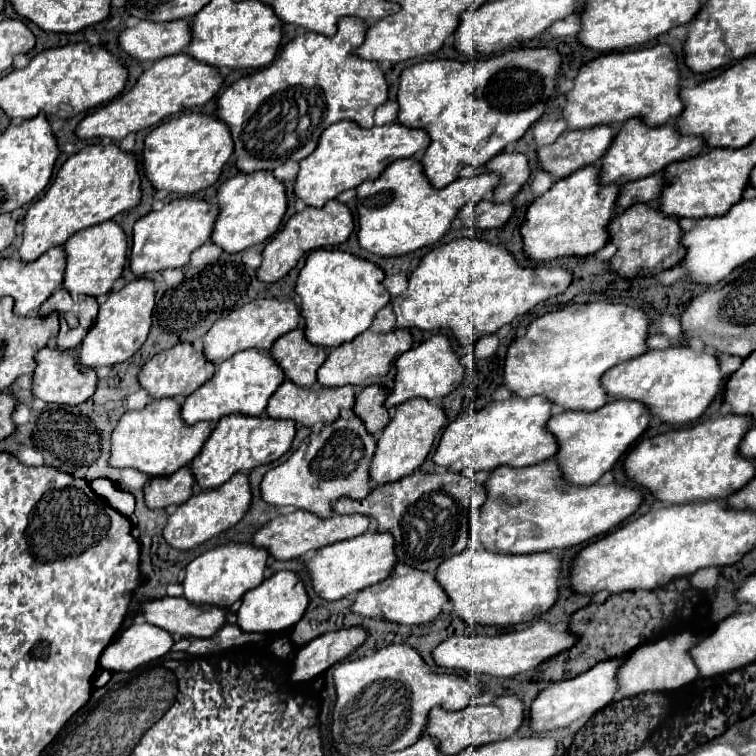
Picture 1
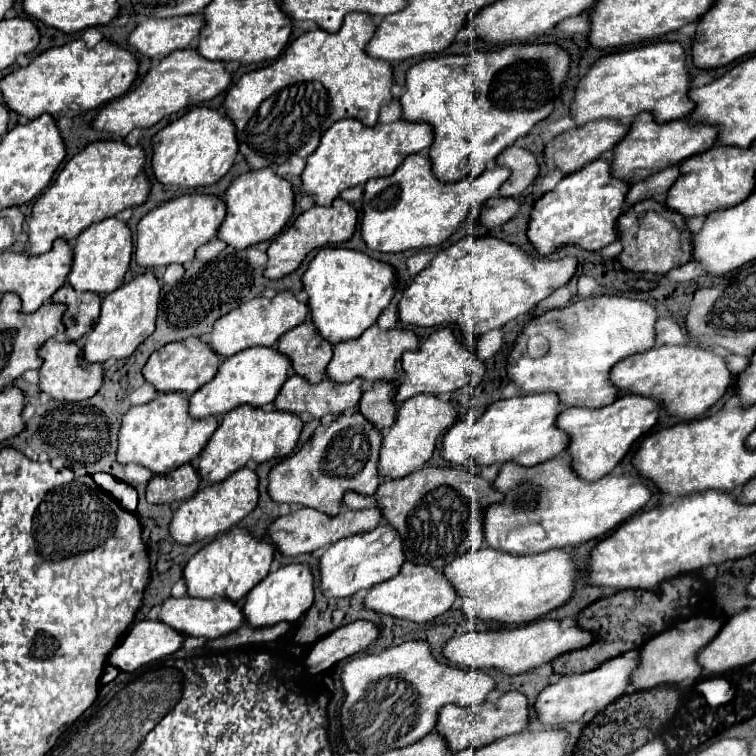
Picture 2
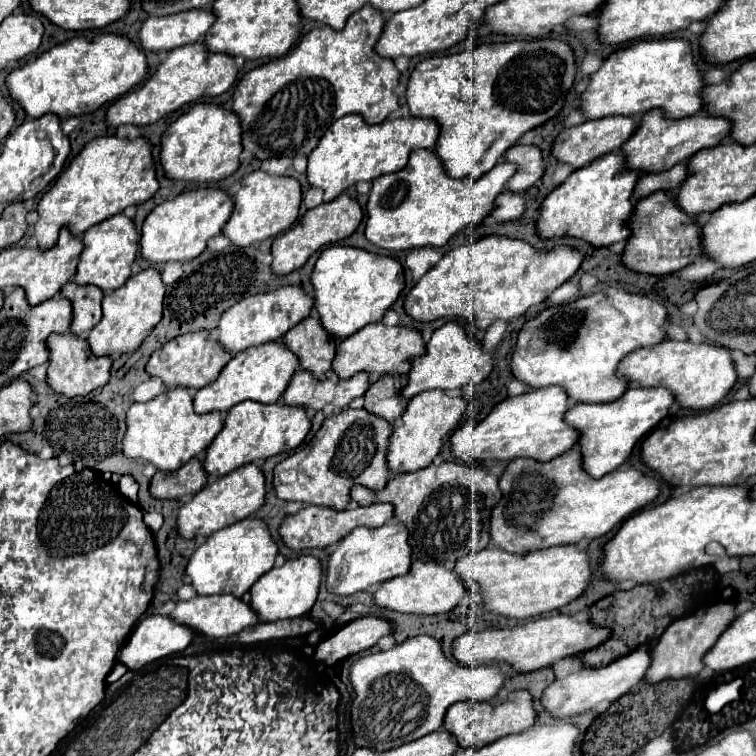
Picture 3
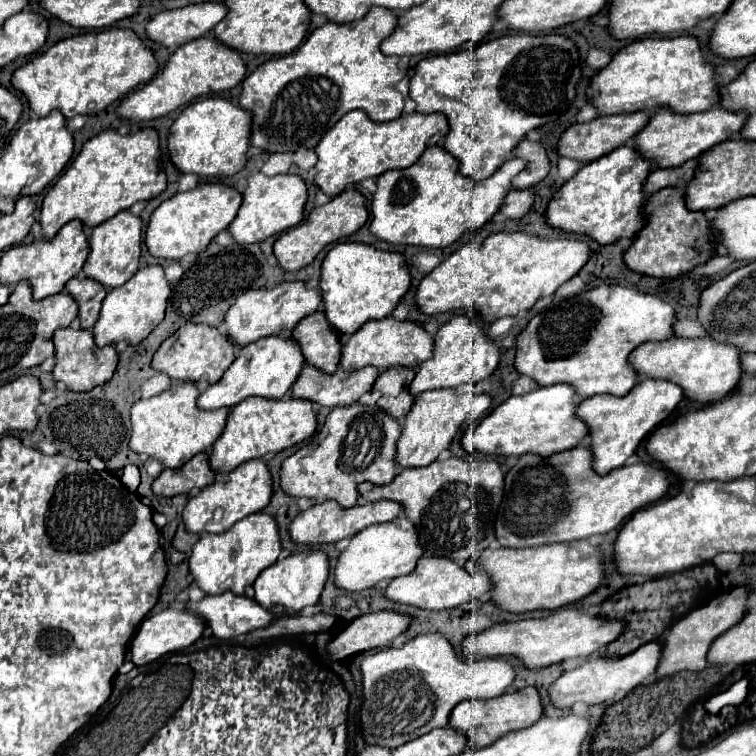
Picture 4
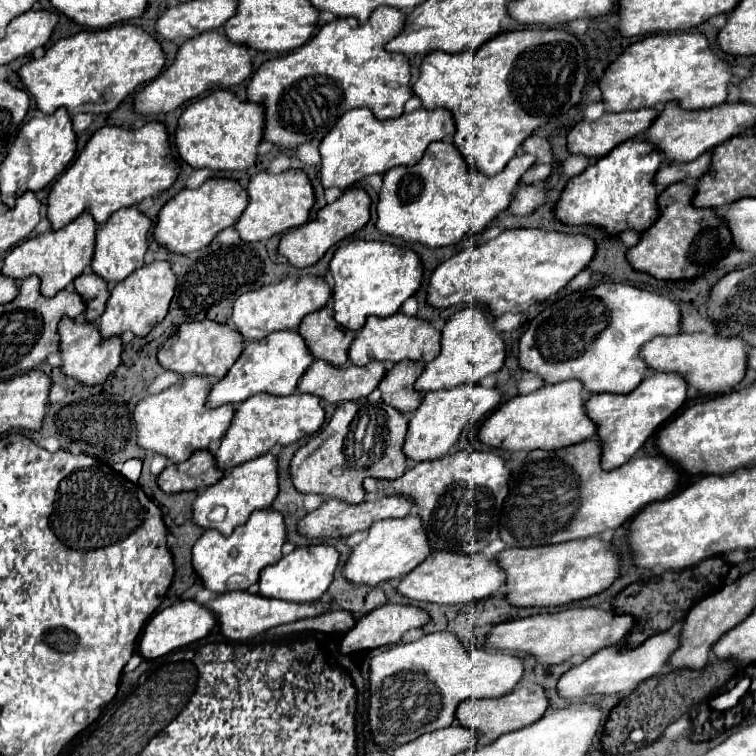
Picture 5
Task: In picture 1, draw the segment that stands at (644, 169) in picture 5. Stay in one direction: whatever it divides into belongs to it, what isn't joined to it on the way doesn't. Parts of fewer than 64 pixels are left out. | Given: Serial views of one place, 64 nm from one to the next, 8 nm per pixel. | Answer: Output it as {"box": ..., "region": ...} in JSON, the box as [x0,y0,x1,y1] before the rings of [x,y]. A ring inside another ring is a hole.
{"box":[520,166,618,262],"region":[[[586,166],[554,182],[546,194],[528,206],[520,226],[522,248],[528,258],[548,262],[560,256],[590,256],[608,244],[606,226],[614,216],[618,186],[598,184],[598,172],[598,166]]]}

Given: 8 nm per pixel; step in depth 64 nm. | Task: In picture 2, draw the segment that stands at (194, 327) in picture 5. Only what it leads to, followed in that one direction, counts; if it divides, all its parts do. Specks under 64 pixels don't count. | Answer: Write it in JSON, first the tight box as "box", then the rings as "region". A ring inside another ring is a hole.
{"box":[142,338,220,392],"region":[[[198,338],[182,340],[178,344],[166,344],[166,348],[160,348],[150,356],[146,366],[142,368],[142,376],[148,384],[152,384],[158,392],[196,392],[202,384],[210,382],[216,376],[216,370],[220,366],[220,356],[214,356],[210,352],[208,344],[202,344]]]}

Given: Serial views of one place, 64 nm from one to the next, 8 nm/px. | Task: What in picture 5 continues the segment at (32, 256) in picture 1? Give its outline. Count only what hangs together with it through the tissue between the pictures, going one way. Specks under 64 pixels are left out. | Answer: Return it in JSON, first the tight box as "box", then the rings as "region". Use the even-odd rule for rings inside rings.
{"box":[46,122,178,230],"region":[[[148,122],[138,130],[104,126],[88,140],[74,164],[54,182],[46,204],[50,228],[60,230],[84,212],[92,214],[94,222],[104,224],[116,210],[136,206],[144,198],[168,190],[176,180],[178,170],[162,124]]]}

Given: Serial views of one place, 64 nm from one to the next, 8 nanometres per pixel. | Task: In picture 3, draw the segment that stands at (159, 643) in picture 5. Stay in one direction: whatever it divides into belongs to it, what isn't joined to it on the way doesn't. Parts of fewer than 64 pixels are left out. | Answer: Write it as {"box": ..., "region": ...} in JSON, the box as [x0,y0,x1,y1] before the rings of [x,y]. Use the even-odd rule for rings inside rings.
{"box":[118,616,194,670],"region":[[[146,616],[130,632],[118,654],[118,662],[128,670],[140,670],[158,658],[182,652],[192,638],[194,632],[174,624],[168,616]]]}

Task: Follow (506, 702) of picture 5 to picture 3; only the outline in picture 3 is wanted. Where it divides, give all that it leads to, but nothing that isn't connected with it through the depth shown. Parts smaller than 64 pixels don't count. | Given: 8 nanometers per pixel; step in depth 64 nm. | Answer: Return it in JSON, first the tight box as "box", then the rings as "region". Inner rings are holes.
{"box":[442,690,536,750],"region":[[[518,690],[508,700],[500,700],[500,702],[480,702],[480,704],[458,702],[458,704],[452,704],[446,710],[442,726],[454,736],[458,746],[462,746],[462,748],[470,746],[476,750],[476,748],[482,748],[502,736],[516,734],[516,732],[530,728],[534,724],[534,720],[536,720],[536,712],[532,708],[530,692]]]}

